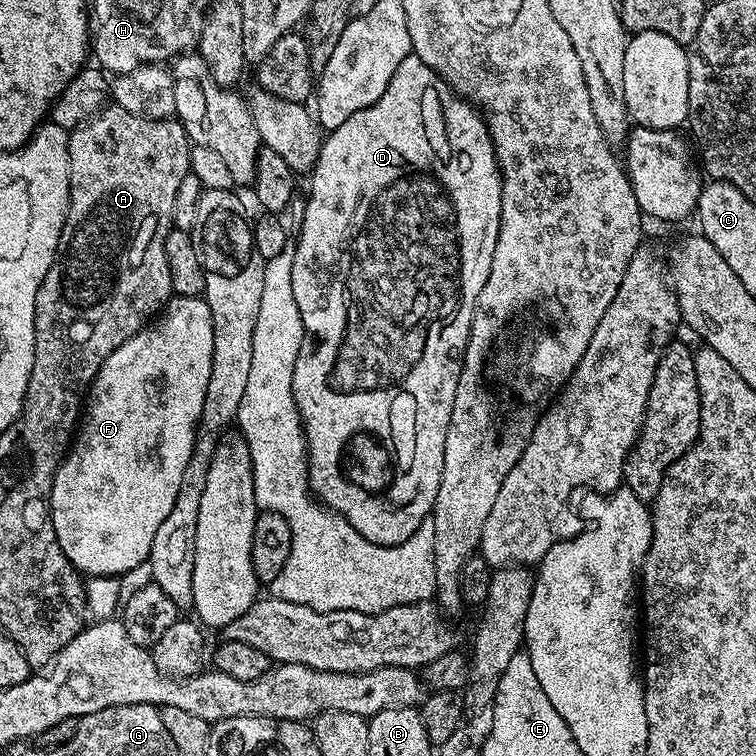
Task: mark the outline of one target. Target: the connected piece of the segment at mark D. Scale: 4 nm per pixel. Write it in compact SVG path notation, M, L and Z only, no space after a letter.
M413 54L404 59L402 66L398 66L398 70L394 70L394 78L390 78L390 86L386 86L386 90L382 90L382 98L378 98L378 102L366 106L366 110L358 110L358 114L346 118L346 122L342 122L342 126L331 129L325 135L318 162L310 173L310 179L312 179L312 185L308 188L308 201L304 204L304 221L300 224L300 237L297 240L295 237L294 246L296 242L296 248L294 247L292 252L294 302L298 302L298 314L302 318L302 326L304 327L304 344L300 347L300 353L294 366L292 389L294 390L294 402L300 411L300 420L304 423L304 436L308 439L308 487L312 489L312 495L324 507L333 508L342 518L346 518L350 522L350 526L354 526L354 530L358 530L358 534L362 534L362 538L375 544L394 546L406 542L406 538L410 538L410 534L414 534L414 530L418 530L418 526L422 526L422 522L431 517L432 507L438 498L438 486L442 482L442 466L446 454L446 430L450 426L450 414L454 410L454 394L458 390L458 378L464 365L464 351L470 334L474 306L478 302L478 294L482 294L482 286L486 286L486 278L490 278L490 262L494 262L494 246L498 246L498 226L502 214L502 177L496 161L496 148L488 133L487 119L467 100L457 96L438 73L430 70L430 66L426 66L426 62L422 62L422 58Z

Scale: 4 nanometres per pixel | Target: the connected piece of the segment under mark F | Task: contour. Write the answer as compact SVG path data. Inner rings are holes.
M173 295L162 311L140 331L133 334L98 370L92 379L92 387L88 390L86 403L82 408L82 419L78 424L78 431L52 479L52 493L50 494L50 510L52 511L52 525L56 541L66 558L77 572L88 578L98 576L123 577L123 572L132 572L141 563L147 561L150 550L154 546L154 534L158 534L158 526L166 522L166 514L174 510L174 498L178 498L178 486L182 486L182 474L186 470L186 462L190 462L190 454L194 450L196 441L196 427L202 414L202 404L206 402L206 386L210 382L210 366L214 354L214 322L210 314L208 301L199 296Z

